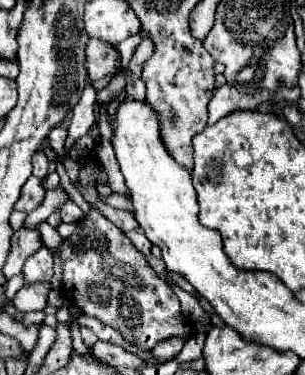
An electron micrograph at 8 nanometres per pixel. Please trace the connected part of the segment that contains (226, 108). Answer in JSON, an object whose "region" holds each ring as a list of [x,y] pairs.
{"region":[[[222,85],[220,89],[214,91],[214,97],[210,99],[208,105],[208,123],[216,123],[222,117],[230,115],[232,111],[252,111],[254,107],[258,107],[262,101],[268,101],[270,95],[246,95],[246,93],[238,93],[232,85]]]}

